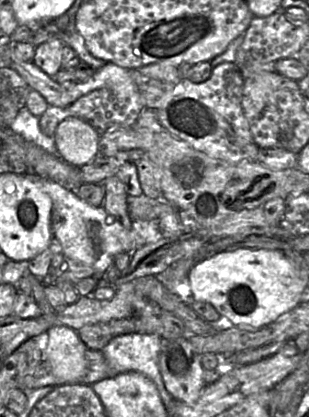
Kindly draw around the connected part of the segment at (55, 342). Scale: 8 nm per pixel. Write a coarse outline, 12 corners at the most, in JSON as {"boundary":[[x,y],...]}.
{"boundary":[[77,330],[48,331],[46,360],[60,385],[83,383],[86,350]]}

